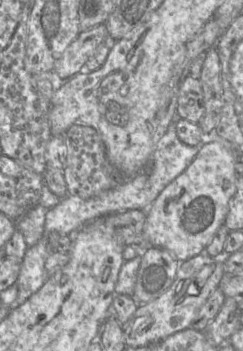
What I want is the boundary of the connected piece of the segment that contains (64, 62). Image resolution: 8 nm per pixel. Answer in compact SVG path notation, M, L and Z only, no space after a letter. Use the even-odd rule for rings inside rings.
M105 24L80 32L56 60L53 72L62 80L70 78L79 73L100 44L105 43L111 47L112 42Z

